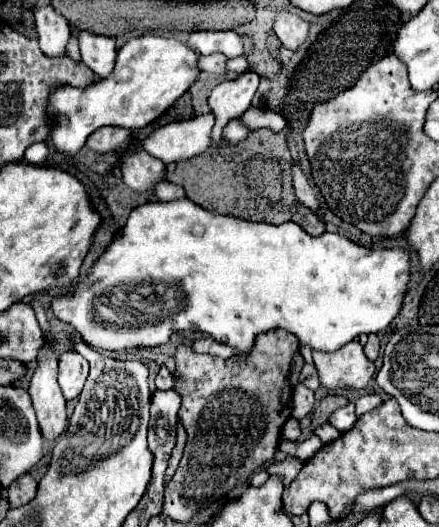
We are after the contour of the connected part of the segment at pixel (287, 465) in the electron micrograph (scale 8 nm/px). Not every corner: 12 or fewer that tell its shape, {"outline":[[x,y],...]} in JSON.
{"outline":[[287,456],[268,469],[284,476],[284,487],[298,475],[303,463]]}

